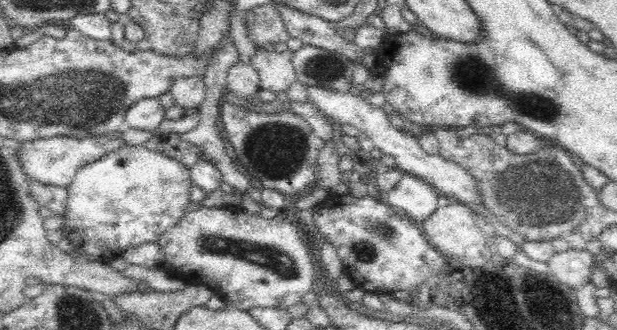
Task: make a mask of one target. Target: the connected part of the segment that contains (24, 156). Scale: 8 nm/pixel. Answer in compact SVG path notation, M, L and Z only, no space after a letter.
M104 134L99 136L88 136L82 139L75 137L53 137L49 139L31 140L31 142L23 142L22 148L18 149L21 167L25 171L25 175L30 180L39 181L47 186L66 187L74 179L76 172L86 164L91 164L116 152L125 149L128 145L123 141L122 137L117 134Z

